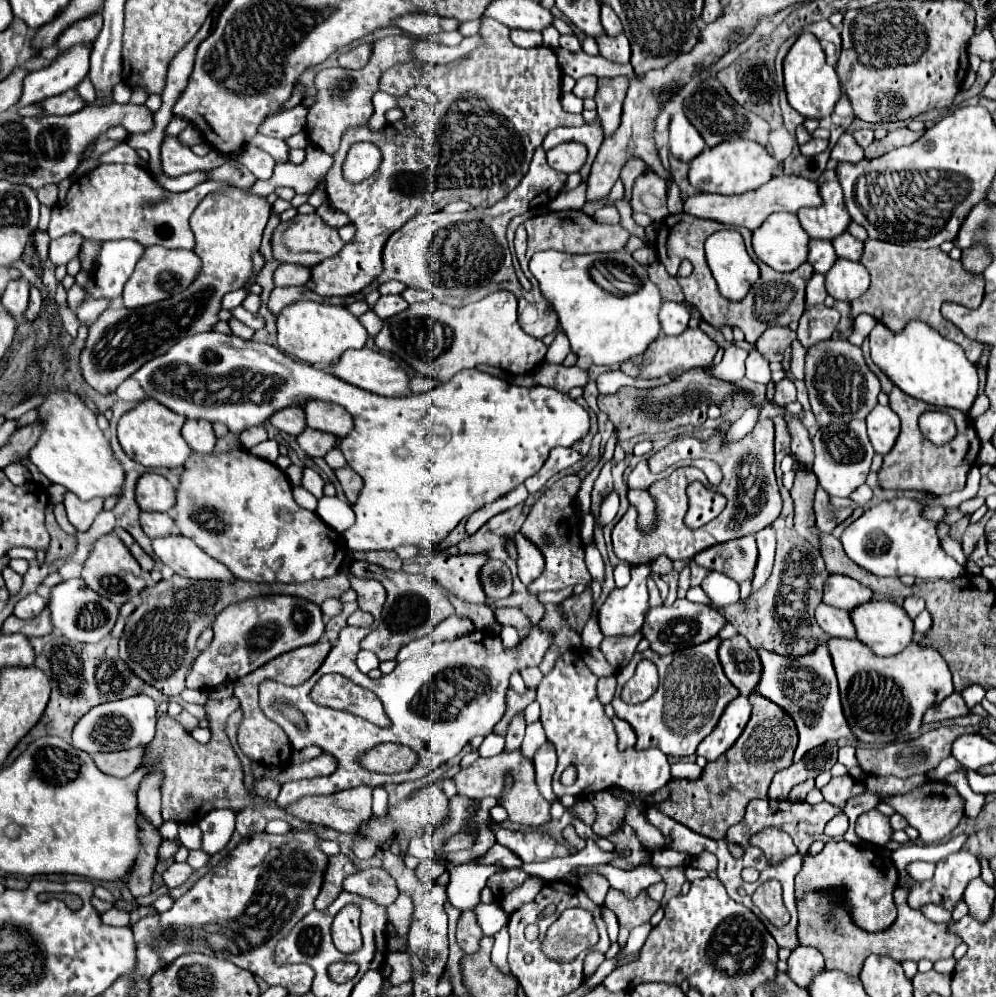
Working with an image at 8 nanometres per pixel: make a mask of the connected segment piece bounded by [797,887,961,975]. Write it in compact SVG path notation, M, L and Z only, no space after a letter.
M897 887L895 889L895 905L899 909L897 921L893 923L893 927L889 927L887 931L879 931L879 933L869 933L865 929L857 929L855 919L851 919L851 905L847 905L847 893L843 893L843 889L833 889L831 893L803 893L801 899L797 899L797 941L801 945L809 945L815 947L823 953L825 957L825 969L839 969L847 975L859 975L861 973L861 965L869 955L887 955L895 961L919 961L919 959L931 959L931 961L939 961L939 959L947 959L953 955L953 949L961 943L961 937L957 937L955 933L949 933L947 923L933 923L929 921L921 911L911 909L907 903L907 895Z

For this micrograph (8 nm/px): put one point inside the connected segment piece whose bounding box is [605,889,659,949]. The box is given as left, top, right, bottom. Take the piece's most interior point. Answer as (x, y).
(630, 914)

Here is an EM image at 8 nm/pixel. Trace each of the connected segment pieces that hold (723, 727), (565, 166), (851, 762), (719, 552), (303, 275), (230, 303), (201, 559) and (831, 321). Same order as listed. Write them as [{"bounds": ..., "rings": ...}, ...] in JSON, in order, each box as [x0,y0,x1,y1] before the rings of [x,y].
[{"bounds":[697,697,751,761],"rings":[[[735,697],[735,701],[729,703],[723,711],[723,717],[719,719],[719,725],[713,729],[711,737],[705,737],[699,743],[697,755],[703,755],[707,761],[715,761],[719,755],[723,755],[739,739],[739,733],[745,729],[749,715],[751,705],[747,697]]]},{"bounds":[547,143,587,173],"rings":[[[561,143],[547,151],[547,163],[559,173],[577,173],[587,159],[587,147],[581,143]]]},{"bounds":[839,745,861,775],"rings":[[[847,745],[847,747],[839,748],[839,763],[843,763],[851,775],[861,775],[861,769],[857,765],[857,757],[855,757],[855,747]]]},{"bounds":[695,535,757,583],"rings":[[[747,535],[723,545],[713,545],[711,549],[699,553],[695,561],[709,571],[721,571],[741,583],[753,577],[753,569],[757,563],[755,537]]]},{"bounds":[275,263,309,287],"rings":[[[283,263],[275,271],[275,285],[277,287],[289,287],[289,285],[305,285],[309,281],[309,267]]]},{"bounds":[223,287,249,309],"rings":[[[247,287],[245,289],[239,289],[239,291],[233,291],[233,293],[227,293],[223,297],[223,309],[235,309],[235,307],[239,307],[245,301],[247,295],[249,295],[249,289]]]},{"bounds":[151,535,233,581],"rings":[[[167,535],[151,541],[155,555],[163,565],[171,567],[177,575],[189,579],[219,579],[231,581],[233,573],[219,561],[209,557],[191,539],[183,535]]]},{"bounds":[797,303,840,347],"rings":[[[823,303],[805,307],[803,317],[799,319],[799,329],[797,329],[797,341],[803,347],[811,347],[819,341],[831,339],[833,331],[840,320],[840,314],[835,309],[825,307]]]}]

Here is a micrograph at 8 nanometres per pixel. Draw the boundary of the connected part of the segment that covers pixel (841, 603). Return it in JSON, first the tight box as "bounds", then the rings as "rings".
{"bounds":[823,575,873,611],"rings":[[[829,575],[823,589],[823,603],[851,611],[873,597],[871,589],[845,575]]]}

